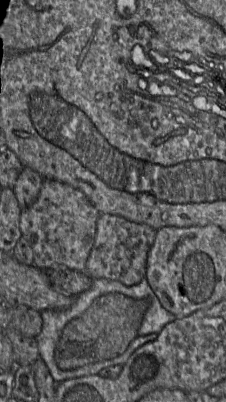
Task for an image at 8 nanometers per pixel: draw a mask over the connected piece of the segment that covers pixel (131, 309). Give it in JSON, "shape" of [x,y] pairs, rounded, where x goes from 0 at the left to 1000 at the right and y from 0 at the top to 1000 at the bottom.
{"shape":[[[535,729],[425,741],[363,784],[305,799],[279,816],[239,878],[248,908],[270,920],[319,920],[535,883],[611,836],[655,766],[650,744],[593,744]]]}

